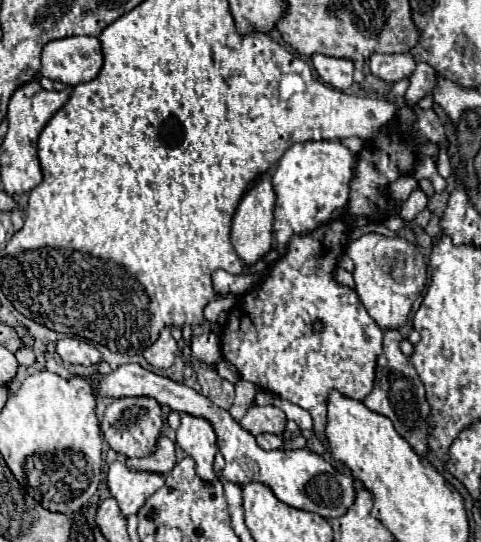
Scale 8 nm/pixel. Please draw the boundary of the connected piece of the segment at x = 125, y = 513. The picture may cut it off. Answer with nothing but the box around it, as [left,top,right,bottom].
[106,460,164,518]

